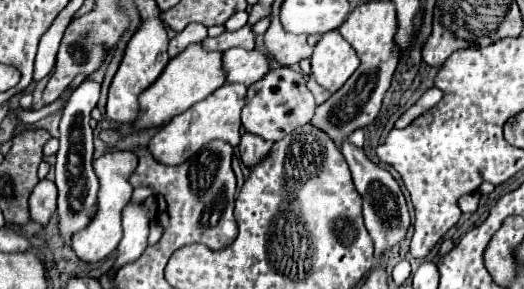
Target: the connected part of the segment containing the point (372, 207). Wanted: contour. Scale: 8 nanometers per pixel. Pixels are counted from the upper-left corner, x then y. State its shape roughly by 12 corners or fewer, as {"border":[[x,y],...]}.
{"border":[[344,140],[376,258],[410,226],[398,182]]}

